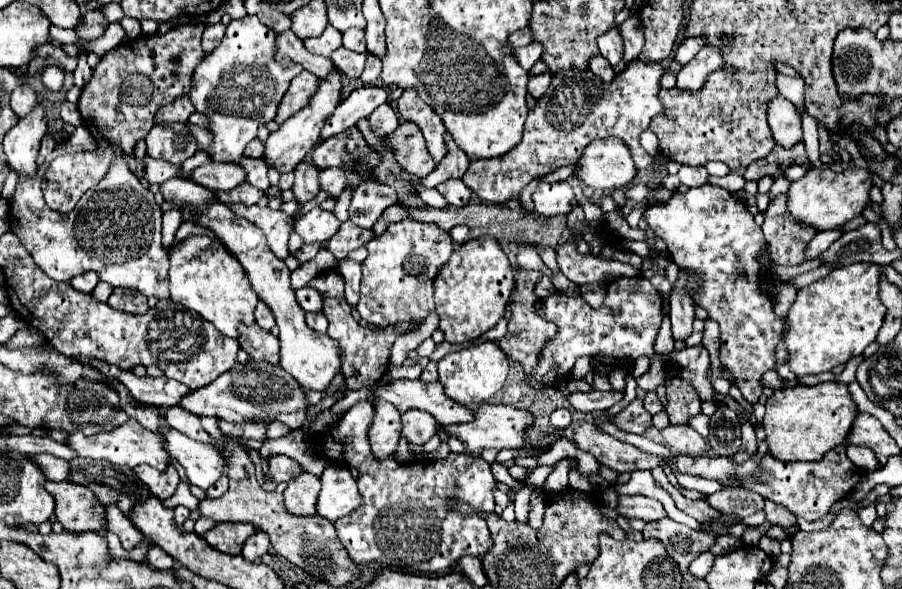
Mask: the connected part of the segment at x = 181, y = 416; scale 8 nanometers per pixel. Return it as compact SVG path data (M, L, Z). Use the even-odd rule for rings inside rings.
M182 406L170 408L166 416L168 416L170 426L174 424L174 428L180 430L180 432L184 432L186 436L196 438L196 440L200 440L200 442L202 442L202 440L204 440L204 442L214 442L214 440L204 432L204 428L200 426L200 418L194 416L194 414L190 414L188 410L182 410Z

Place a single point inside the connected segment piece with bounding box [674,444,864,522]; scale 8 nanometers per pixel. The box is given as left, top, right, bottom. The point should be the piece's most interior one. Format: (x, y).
(808, 489)

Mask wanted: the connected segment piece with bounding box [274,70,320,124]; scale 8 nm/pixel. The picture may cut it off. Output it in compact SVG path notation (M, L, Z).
M302 72L302 74L298 74L294 80L292 80L292 84L290 84L290 88L288 88L288 92L286 92L286 96L282 98L282 102L280 102L280 106L278 106L278 114L276 114L276 122L278 124L282 124L282 122L286 122L290 116L294 116L298 110L302 110L302 106L306 106L306 102L310 102L310 98L314 96L314 90L318 88L318 78L314 76L314 74L310 74L310 72Z

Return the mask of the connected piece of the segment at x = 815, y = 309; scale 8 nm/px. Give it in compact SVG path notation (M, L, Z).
M858 262L838 268L828 278L800 288L796 302L788 312L788 332L784 336L788 350L786 364L796 376L820 374L838 364L846 364L876 340L886 314L886 308L878 298L880 270L878 264Z

